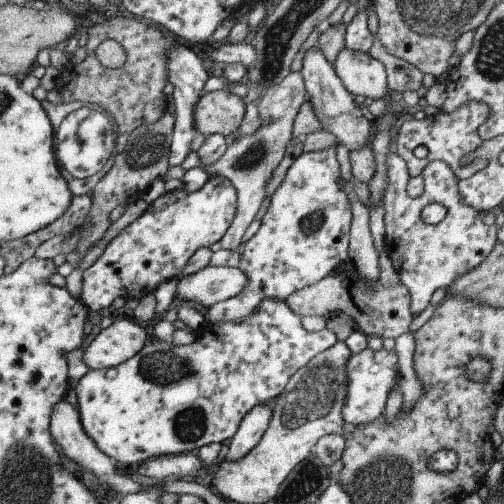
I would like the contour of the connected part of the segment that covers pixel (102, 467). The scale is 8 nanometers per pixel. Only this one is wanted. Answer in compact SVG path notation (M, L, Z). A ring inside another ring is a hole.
M60 401L53 406L48 430L52 442L57 446L57 450L62 452L63 456L67 457L79 468L80 472L77 472L77 476L80 477L83 472L90 472L99 485L106 486L109 491L115 492L116 495L135 494L135 492L147 490L147 487L128 480L115 470L115 462L103 454L95 445L95 442L92 442L91 438L87 437L87 434L82 430L82 426L79 423L78 412L68 402Z

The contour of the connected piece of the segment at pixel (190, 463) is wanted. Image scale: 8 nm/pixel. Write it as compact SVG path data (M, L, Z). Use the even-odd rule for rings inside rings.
M184 453L171 457L148 459L138 465L137 474L147 478L161 480L168 476L189 476L200 469L200 460L196 453Z

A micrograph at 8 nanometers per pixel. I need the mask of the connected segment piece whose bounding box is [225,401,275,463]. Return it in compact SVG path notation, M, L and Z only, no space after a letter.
M270 401L267 405L255 406L242 419L235 435L231 438L229 450L227 450L227 455L225 456L226 462L237 463L257 445L271 419L274 402Z

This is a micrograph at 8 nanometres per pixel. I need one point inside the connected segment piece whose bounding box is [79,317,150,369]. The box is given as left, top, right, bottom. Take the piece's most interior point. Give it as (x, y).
(115, 344)

